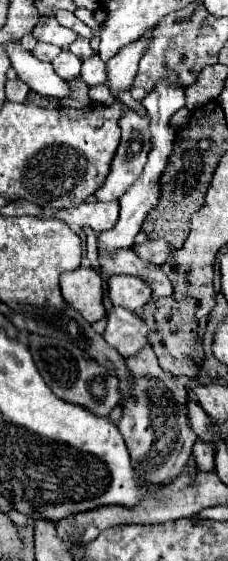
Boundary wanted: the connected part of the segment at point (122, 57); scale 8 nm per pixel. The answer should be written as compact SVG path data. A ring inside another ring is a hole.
M146 33L146 37L142 41L138 41L138 45L128 45L126 49L118 51L108 63L106 63L106 71L108 71L108 79L106 79L106 87L110 89L110 93L114 97L118 97L118 93L132 89L134 77L136 77L136 69L138 69L138 61L140 55L146 49L146 41L148 41L150 33Z

